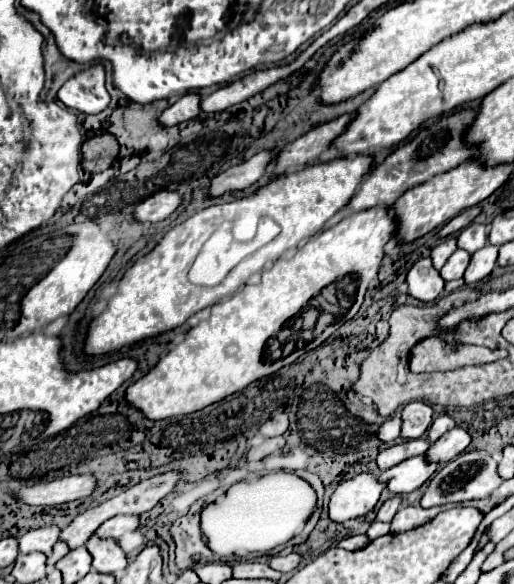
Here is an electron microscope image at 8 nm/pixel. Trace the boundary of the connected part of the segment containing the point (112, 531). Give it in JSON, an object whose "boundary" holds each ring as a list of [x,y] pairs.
{"boundary":[[[116,515],[104,521],[100,529],[96,529],[96,535],[102,539],[120,539],[126,531],[134,531],[138,527],[138,515]]]}

